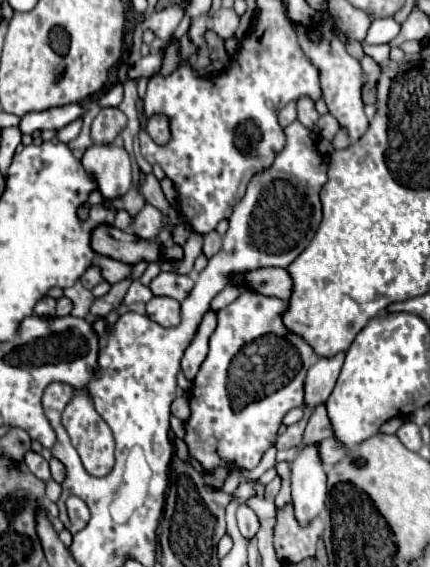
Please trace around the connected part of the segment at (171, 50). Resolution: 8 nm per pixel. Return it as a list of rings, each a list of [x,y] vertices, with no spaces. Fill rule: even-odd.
[[[169,45],[165,51],[165,59],[163,59],[163,67],[161,73],[169,75],[171,71],[175,71],[179,67],[179,57],[177,57],[177,45]]]

